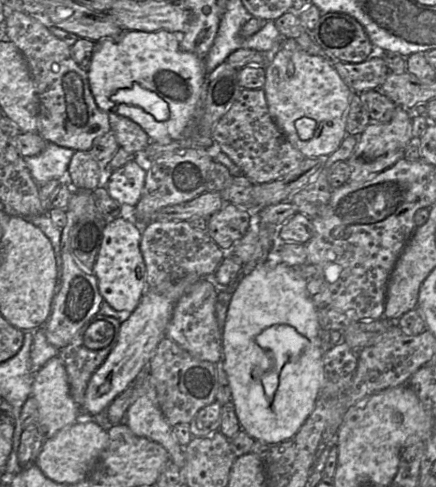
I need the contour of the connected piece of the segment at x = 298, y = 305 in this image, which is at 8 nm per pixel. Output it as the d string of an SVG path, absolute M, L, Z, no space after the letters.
M268 260L237 284L222 330L222 355L231 400L241 429L254 440L275 445L293 437L314 409L323 382L323 354L317 308L307 296L305 280L280 260Z

